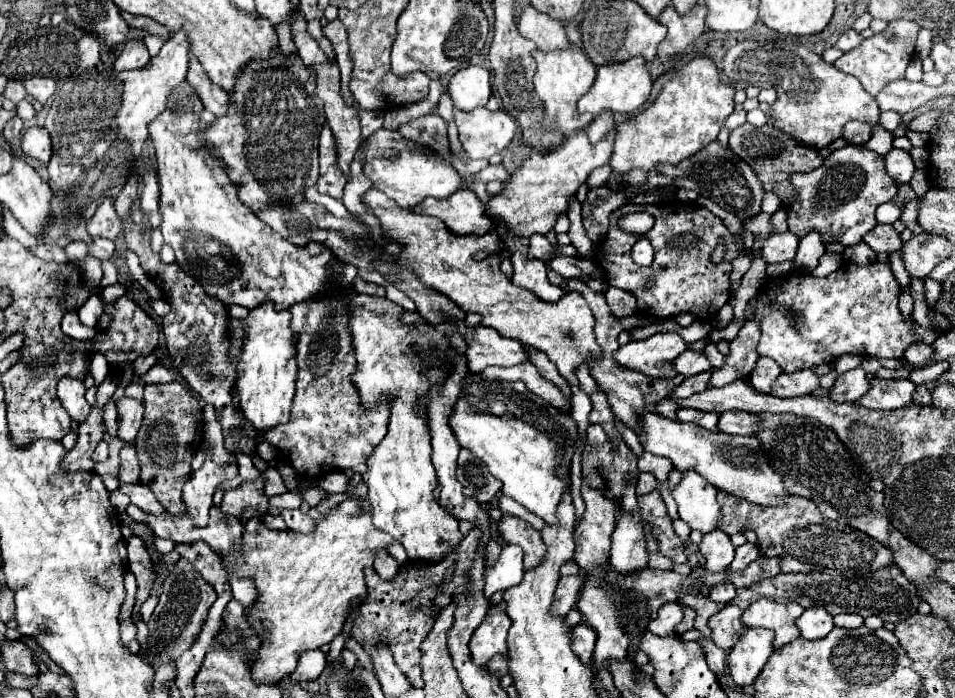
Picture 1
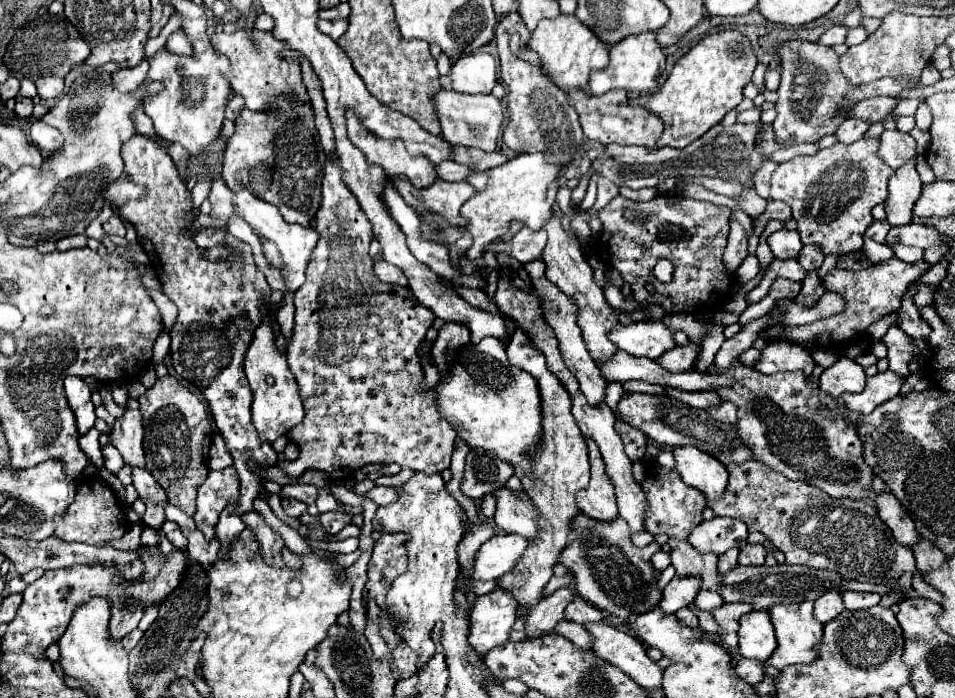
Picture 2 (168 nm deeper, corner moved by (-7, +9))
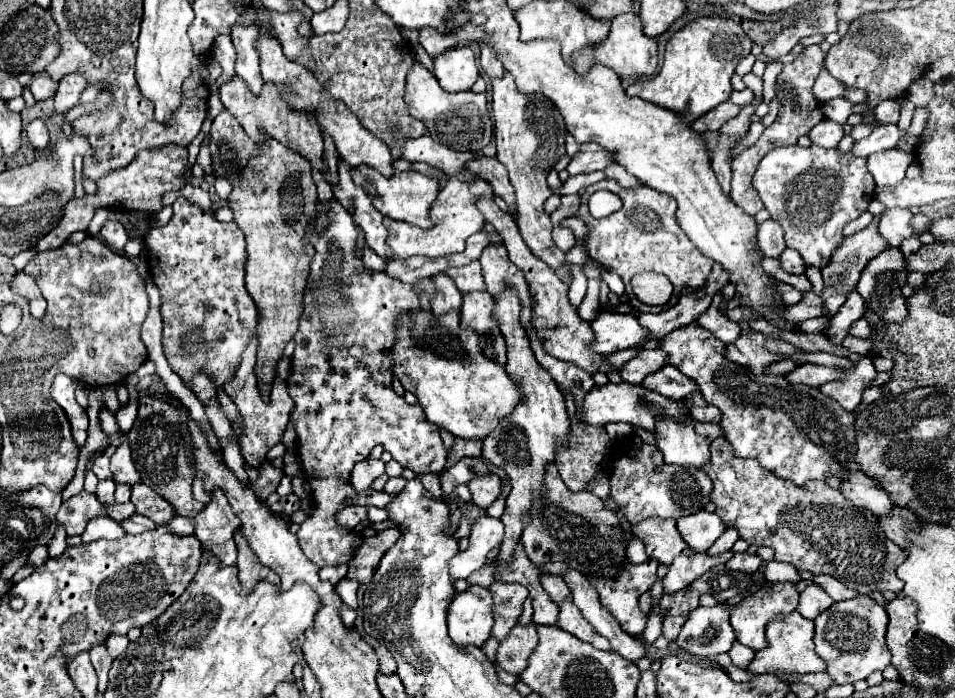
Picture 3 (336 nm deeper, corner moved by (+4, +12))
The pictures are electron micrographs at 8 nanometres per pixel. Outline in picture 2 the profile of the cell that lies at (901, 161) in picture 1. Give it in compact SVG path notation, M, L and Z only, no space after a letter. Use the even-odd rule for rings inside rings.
M884 131L880 135L880 157L892 169L898 169L898 165L916 157L916 141L902 131Z

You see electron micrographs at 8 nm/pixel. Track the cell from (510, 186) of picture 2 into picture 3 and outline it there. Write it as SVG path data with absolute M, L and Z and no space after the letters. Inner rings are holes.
M449 176L441 188L441 194L437 198L437 202L433 202L433 210L429 210L429 216L433 218L433 228L417 228L413 224L407 222L397 222L389 216L385 216L385 228L389 232L389 246L393 250L393 258L387 260L395 260L395 258L409 258L413 254L421 254L421 256L447 256L447 254L455 254L455 252L463 252L465 250L465 240L479 232L483 226L483 214L477 210L475 198L469 192L469 186L465 182L461 182L457 176Z

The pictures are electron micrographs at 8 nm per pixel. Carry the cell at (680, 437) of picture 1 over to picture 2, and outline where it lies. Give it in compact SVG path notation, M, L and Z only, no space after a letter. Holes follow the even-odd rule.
M626 393L618 403L618 419L644 431L644 435L656 441L658 445L670 445L670 447L692 445L692 447L698 447L700 451L710 453L722 465L730 465L730 463L738 465L738 463L746 463L748 459L754 459L754 453L744 445L734 425L716 421L712 419L710 413L688 407L682 401L676 401L668 395Z

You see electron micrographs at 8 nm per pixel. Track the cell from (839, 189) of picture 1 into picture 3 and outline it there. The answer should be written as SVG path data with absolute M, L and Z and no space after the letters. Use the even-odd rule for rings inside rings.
M787 146L769 152L753 176L753 186L765 204L765 210L785 230L787 248L801 254L805 266L823 268L833 250L843 240L843 226L863 214L873 200L875 182L867 170L865 158L839 154L819 146Z

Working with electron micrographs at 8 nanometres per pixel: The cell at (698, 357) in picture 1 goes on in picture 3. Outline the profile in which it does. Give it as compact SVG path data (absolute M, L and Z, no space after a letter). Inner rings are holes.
M661 348L639 350L639 354L625 364L625 370L621 370L621 378L623 378L623 382L629 382L629 384L641 384L647 374L659 370L665 364L667 364L665 350L661 350Z

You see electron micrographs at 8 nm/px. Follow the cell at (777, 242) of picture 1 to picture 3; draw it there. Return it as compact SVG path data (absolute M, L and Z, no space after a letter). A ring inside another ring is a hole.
M767 220L763 224L759 224L759 248L765 256L769 258L779 258L781 252L785 250L785 240L783 240L783 228L779 222L775 220Z

